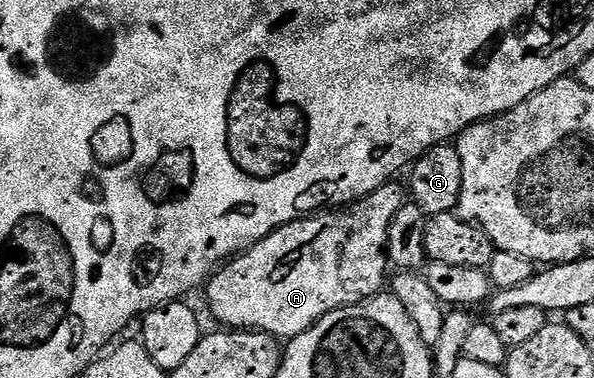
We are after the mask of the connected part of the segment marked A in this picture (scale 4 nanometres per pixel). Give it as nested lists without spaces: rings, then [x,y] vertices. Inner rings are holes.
[[[395,181],[386,183],[364,199],[286,223],[248,251],[224,262],[221,269],[210,276],[205,287],[212,317],[227,329],[266,331],[280,341],[290,341],[308,331],[321,316],[380,294],[389,268],[389,256],[383,248],[387,245],[393,217],[397,217],[405,202],[404,188],[402,191],[397,184]]]

